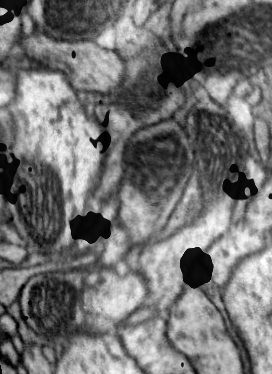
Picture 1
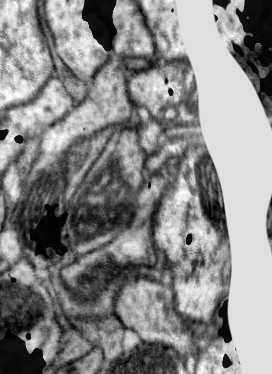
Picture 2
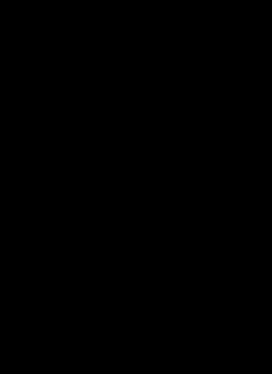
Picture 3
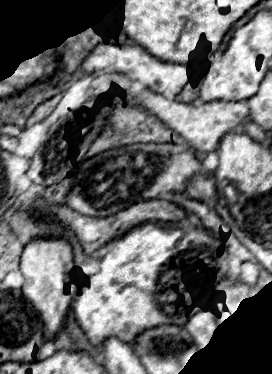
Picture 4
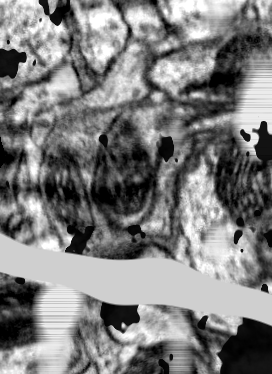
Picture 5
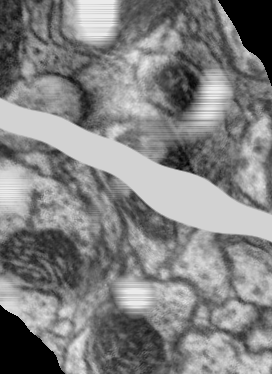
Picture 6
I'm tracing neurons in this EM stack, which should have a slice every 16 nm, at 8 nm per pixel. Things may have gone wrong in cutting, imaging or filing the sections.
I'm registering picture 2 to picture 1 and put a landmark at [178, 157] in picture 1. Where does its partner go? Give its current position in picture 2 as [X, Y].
[78, 216]

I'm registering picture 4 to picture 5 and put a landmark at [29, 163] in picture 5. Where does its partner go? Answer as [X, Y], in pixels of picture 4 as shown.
[63, 102]

